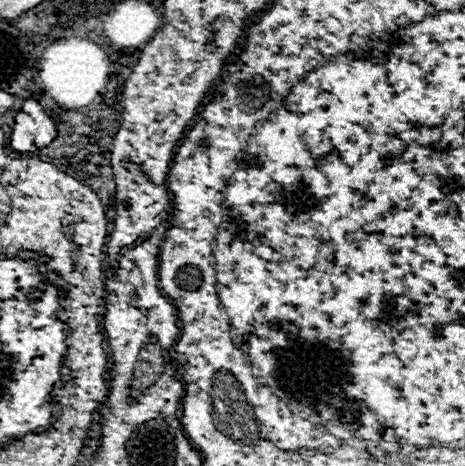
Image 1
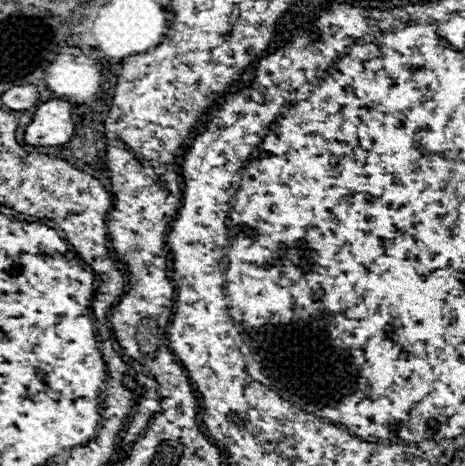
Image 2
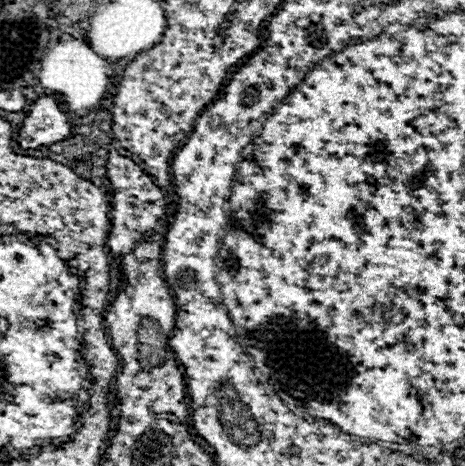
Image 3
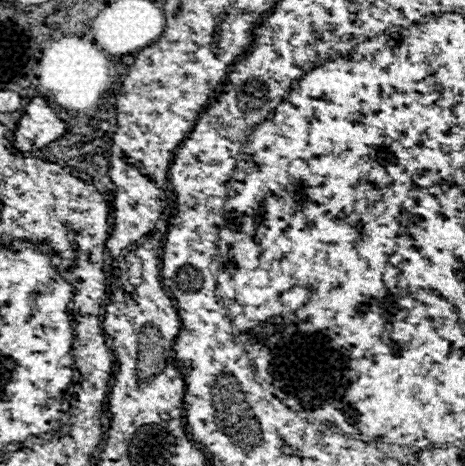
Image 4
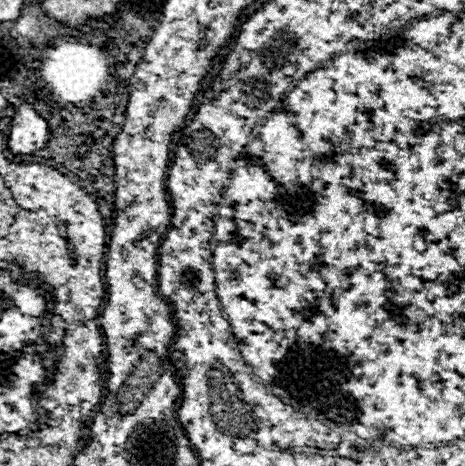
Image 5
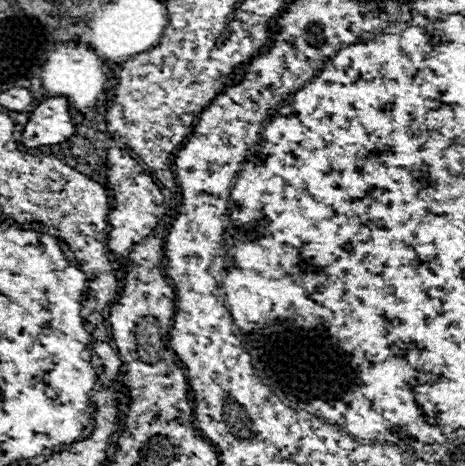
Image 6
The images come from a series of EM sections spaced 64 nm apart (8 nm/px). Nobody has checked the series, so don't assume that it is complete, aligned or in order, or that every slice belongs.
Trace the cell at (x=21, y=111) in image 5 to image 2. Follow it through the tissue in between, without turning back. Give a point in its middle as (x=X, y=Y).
(x=53, y=126)

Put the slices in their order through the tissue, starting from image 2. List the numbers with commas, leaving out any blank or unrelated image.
2, 6, 3, 4, 1, 5

